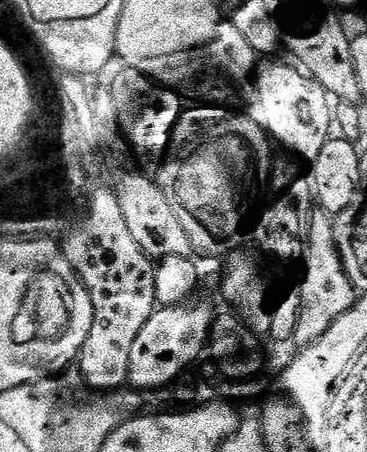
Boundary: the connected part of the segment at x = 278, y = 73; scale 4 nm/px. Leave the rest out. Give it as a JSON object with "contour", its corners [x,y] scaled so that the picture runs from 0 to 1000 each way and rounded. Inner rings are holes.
{"contour":[[[725,128],[700,144],[698,186],[703,177],[703,230],[714,237],[711,272],[719,277],[733,308],[749,321],[771,319],[801,345],[834,358],[872,350],[883,323],[905,305],[899,290],[916,283],[916,248],[899,228],[899,206],[872,190],[809,139],[779,133]]]}

